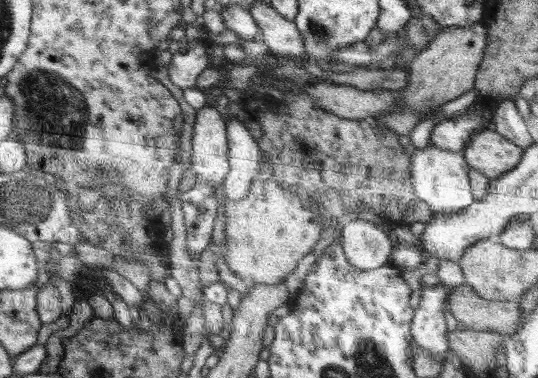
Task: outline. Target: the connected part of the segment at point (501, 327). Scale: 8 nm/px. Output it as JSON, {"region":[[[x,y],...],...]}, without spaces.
{"region":[[[466,283],[451,291],[449,309],[464,327],[498,332],[501,336],[514,335],[522,323],[518,301],[488,301]]]}

